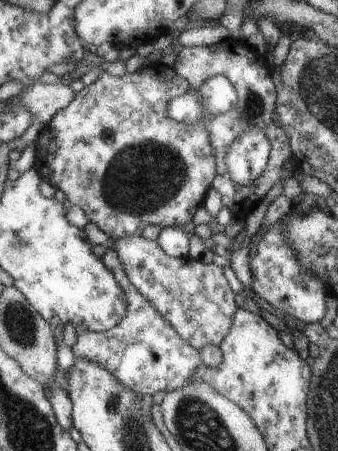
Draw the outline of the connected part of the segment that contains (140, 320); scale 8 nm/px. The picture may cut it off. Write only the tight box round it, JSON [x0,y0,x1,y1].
[71,249,202,396]

